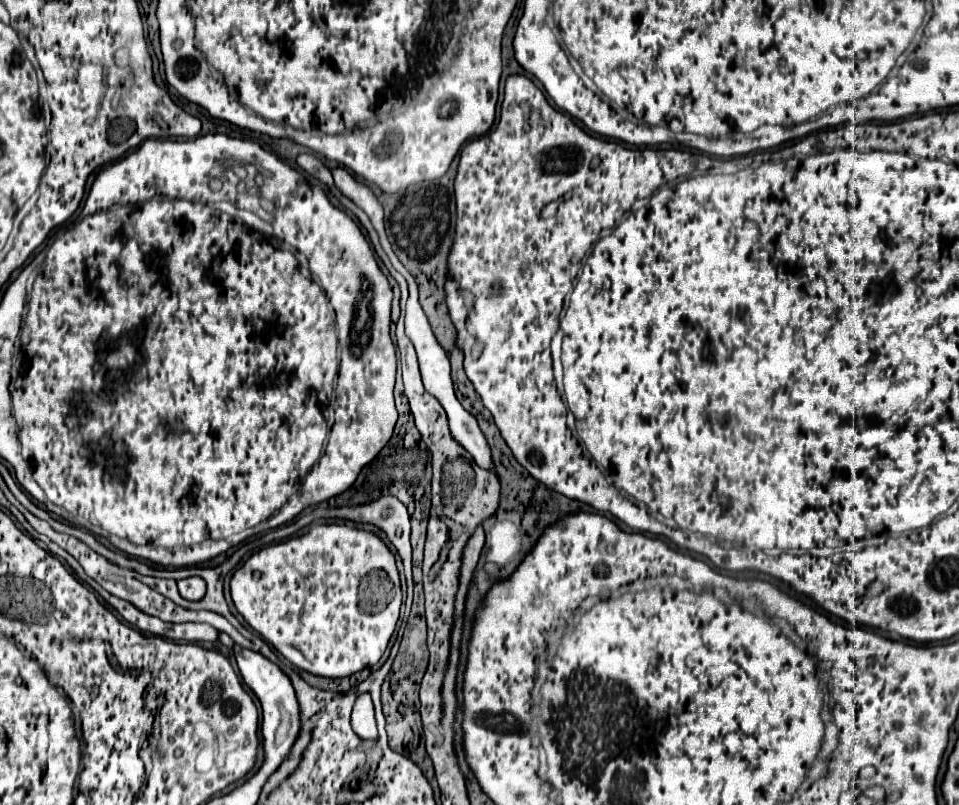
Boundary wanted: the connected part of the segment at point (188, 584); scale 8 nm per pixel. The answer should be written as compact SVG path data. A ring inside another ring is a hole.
M197 576L195 578L179 580L177 586L179 586L179 592L181 592L181 596L185 600L201 600L205 596L205 592L207 592L205 582L201 578L197 578Z

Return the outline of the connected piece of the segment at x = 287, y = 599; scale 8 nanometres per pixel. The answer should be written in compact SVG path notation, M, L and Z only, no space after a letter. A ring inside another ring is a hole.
M315 524L301 538L253 554L231 578L237 612L291 664L315 676L343 678L379 662L395 632L403 603L395 556L379 536L347 524ZM371 570L387 572L395 594L377 614L359 610L359 582Z

